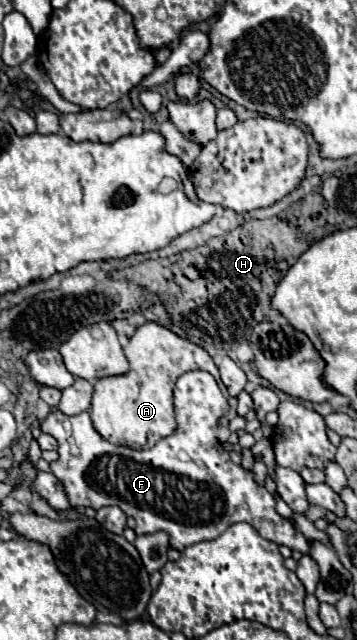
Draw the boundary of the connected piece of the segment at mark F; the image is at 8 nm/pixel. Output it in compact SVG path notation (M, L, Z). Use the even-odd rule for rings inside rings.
M200 370L182 374L174 386L174 410L176 410L178 430L172 436L162 438L154 448L140 450L140 452L130 450L126 446L116 446L106 438L102 438L94 430L88 412L82 412L78 416L66 416L60 410L52 410L42 422L42 432L54 436L58 442L60 458L52 462L50 468L52 468L52 474L64 484L70 504L94 508L94 510L100 510L104 506L118 506L120 510L124 510L126 516L132 516L136 520L136 528L134 528L136 536L164 530L170 536L170 548L178 552L182 552L186 546L218 538L228 526L236 522L246 522L262 538L272 540L280 546L288 546L290 550L300 550L302 554L308 554L310 542L304 538L304 534L298 528L292 526L290 520L282 518L274 510L272 494L264 486L258 486L254 482L252 472L246 472L242 466L236 466L230 460L230 450L218 446L222 442L218 436L218 418L228 414L230 408L216 380L208 372L200 372Z

